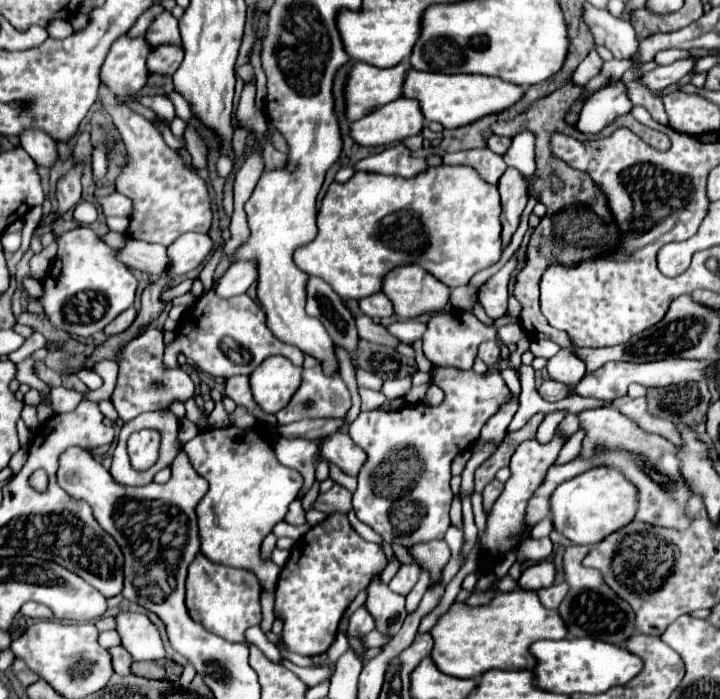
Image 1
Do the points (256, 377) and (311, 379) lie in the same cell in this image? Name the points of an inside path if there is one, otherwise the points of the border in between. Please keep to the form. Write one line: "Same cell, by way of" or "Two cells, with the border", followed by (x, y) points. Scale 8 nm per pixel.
Two cells, with the border (276, 415), (284, 406), (288, 405), (290, 398), (296, 393), (301, 382), (303, 369)

